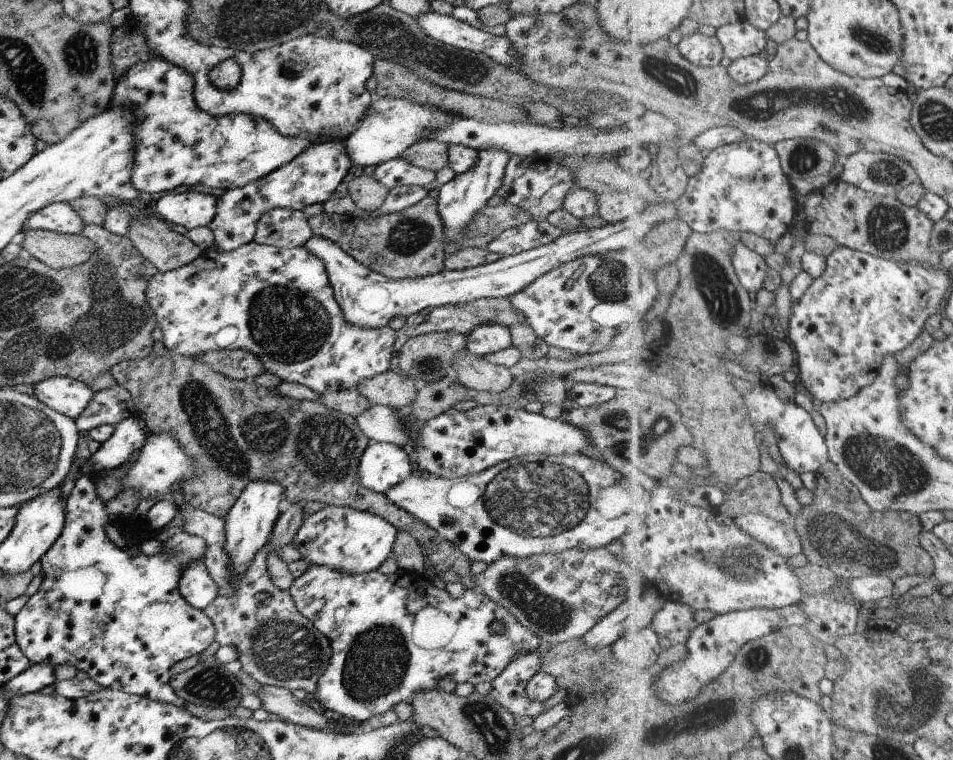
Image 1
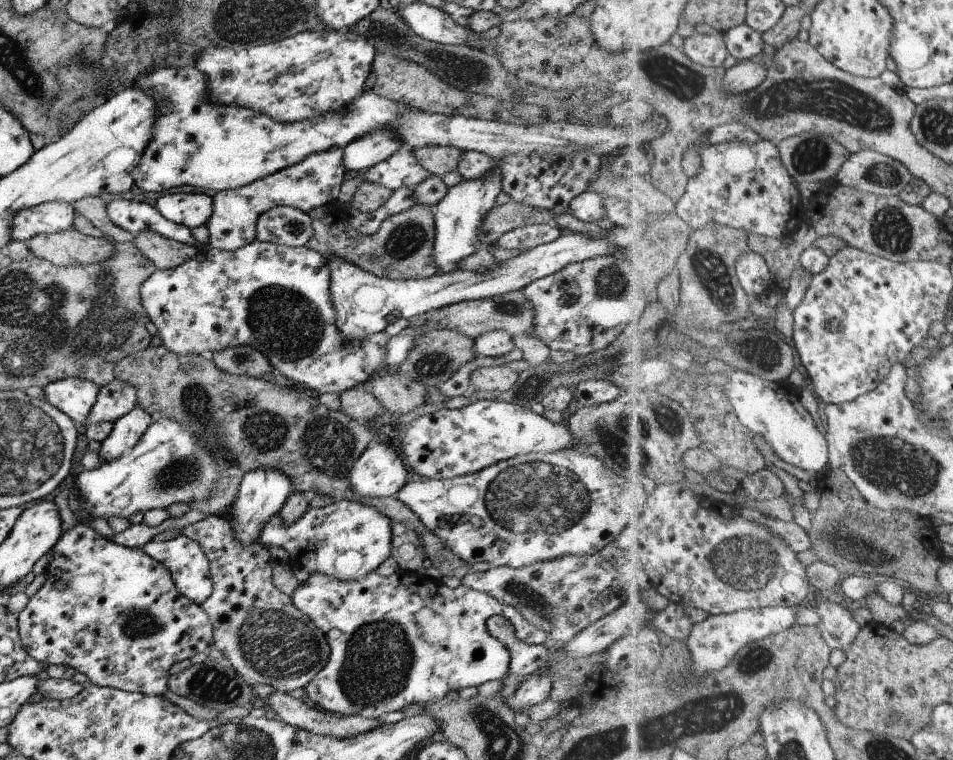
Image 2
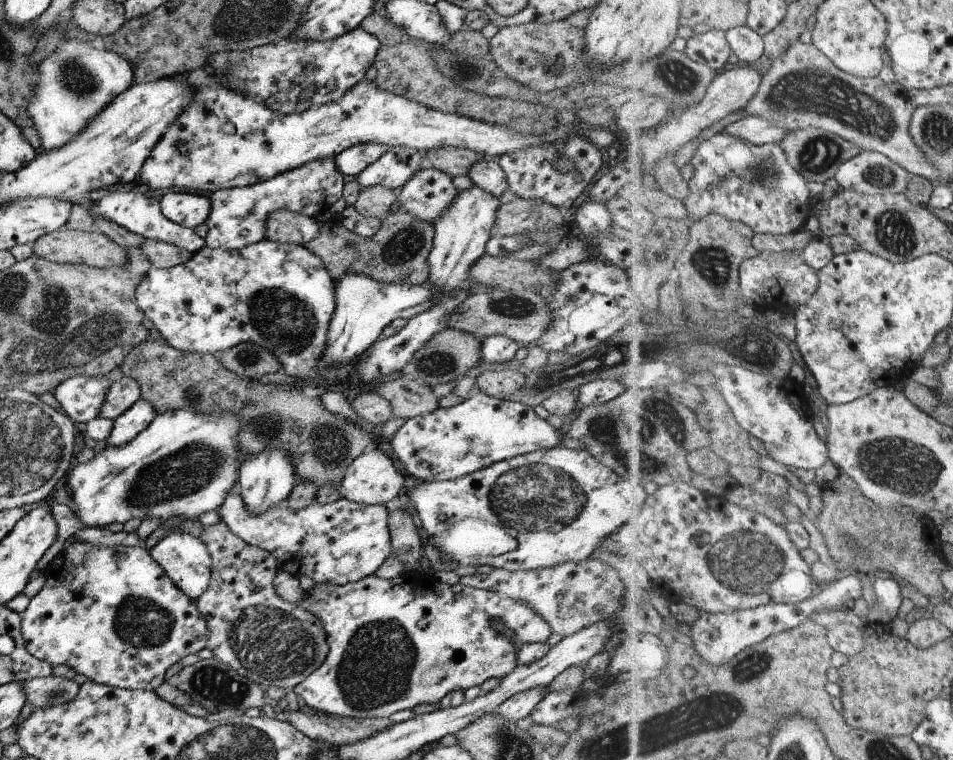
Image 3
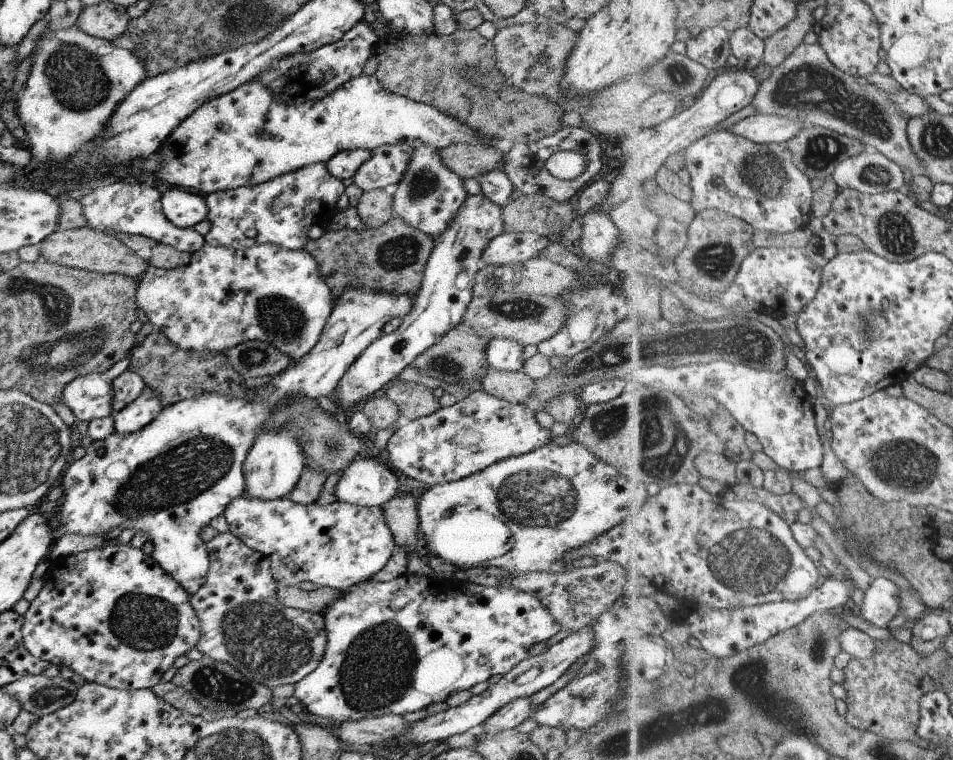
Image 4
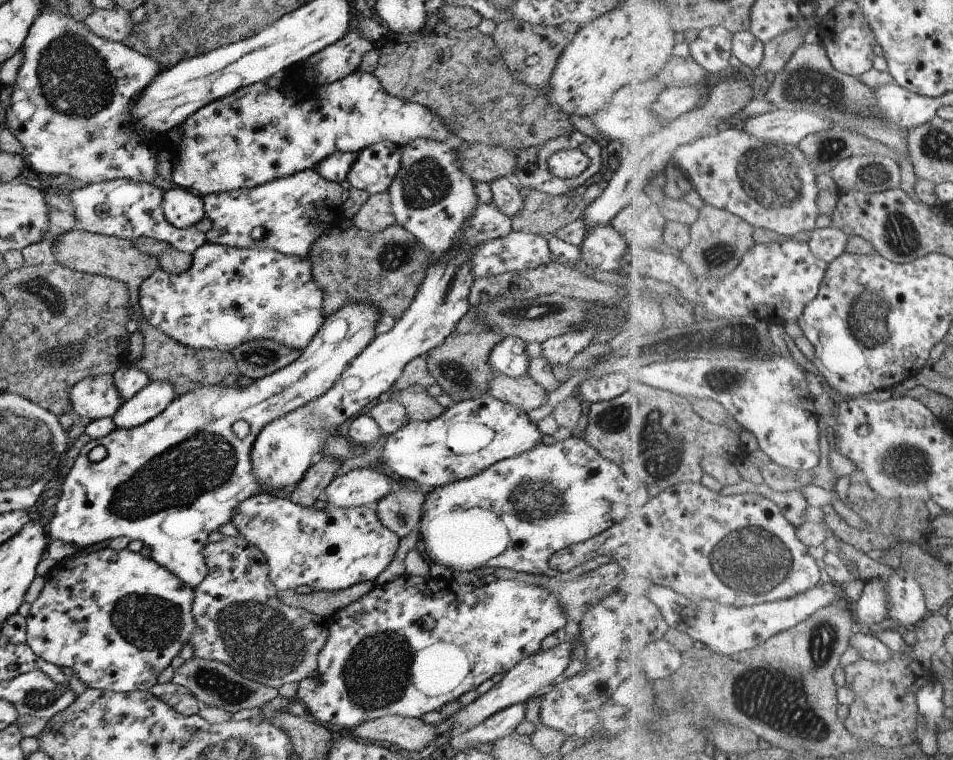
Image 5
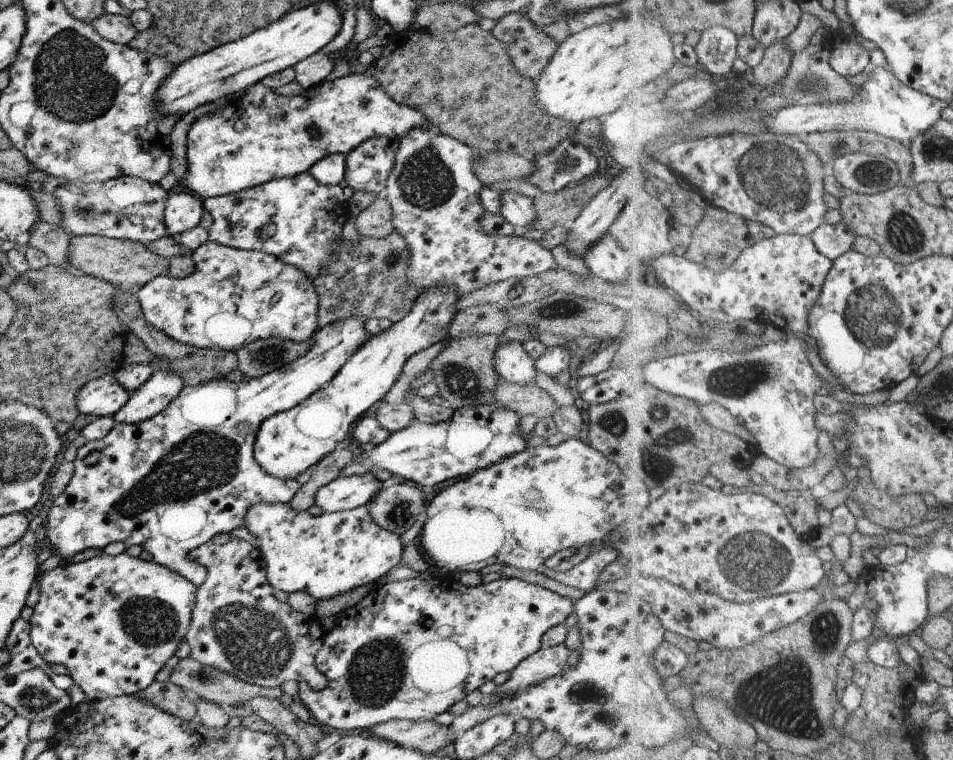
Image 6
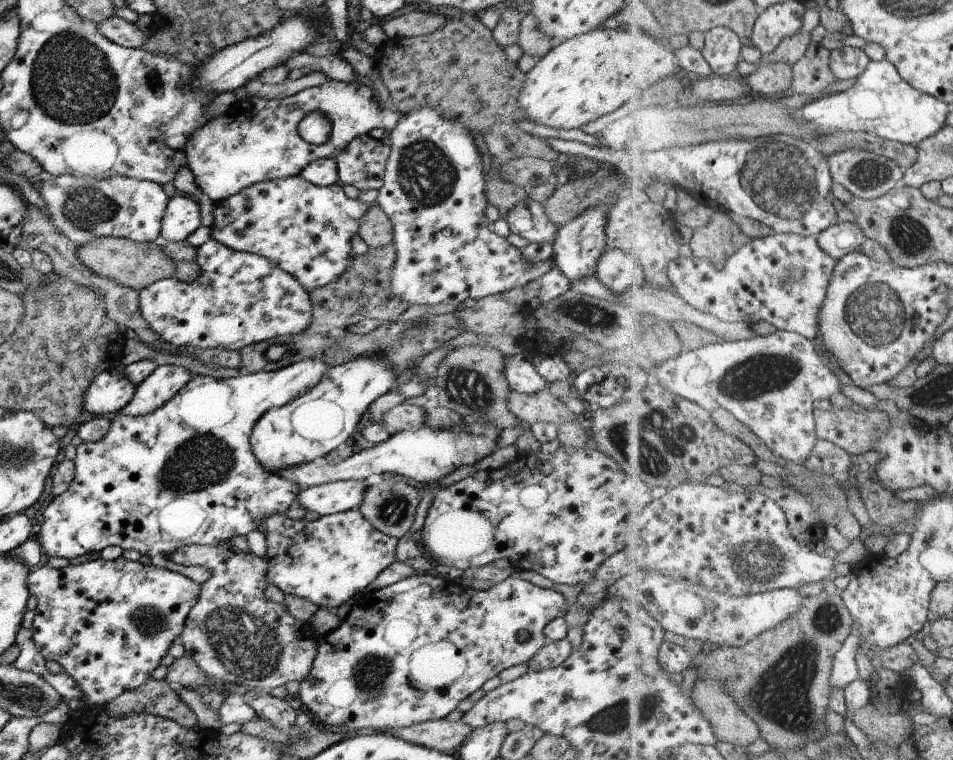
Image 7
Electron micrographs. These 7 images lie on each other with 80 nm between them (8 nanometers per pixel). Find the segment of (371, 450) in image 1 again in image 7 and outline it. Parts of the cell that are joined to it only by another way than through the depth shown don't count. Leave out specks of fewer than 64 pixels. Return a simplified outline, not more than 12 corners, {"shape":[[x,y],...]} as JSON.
{"shape":[[367,481],[303,488],[295,502],[319,516],[357,509]]}

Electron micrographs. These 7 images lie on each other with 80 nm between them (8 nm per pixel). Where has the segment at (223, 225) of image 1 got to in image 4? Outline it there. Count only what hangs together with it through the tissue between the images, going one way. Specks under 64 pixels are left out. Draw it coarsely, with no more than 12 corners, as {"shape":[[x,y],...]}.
{"shape":[[324,162],[204,196],[205,244],[303,249],[344,185]]}

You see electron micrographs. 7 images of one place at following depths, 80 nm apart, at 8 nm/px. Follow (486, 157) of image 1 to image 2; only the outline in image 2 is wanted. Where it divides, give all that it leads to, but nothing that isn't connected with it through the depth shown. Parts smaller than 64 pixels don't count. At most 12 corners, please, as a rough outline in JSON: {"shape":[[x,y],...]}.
{"shape":[[500,159],[461,179],[433,206],[437,273],[475,252],[500,192]]}

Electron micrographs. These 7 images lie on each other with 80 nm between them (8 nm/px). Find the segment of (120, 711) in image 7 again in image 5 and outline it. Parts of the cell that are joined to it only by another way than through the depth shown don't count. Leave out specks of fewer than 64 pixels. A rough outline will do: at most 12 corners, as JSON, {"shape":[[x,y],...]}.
{"shape":[[171,681],[148,691],[183,716],[201,707],[186,688]]}

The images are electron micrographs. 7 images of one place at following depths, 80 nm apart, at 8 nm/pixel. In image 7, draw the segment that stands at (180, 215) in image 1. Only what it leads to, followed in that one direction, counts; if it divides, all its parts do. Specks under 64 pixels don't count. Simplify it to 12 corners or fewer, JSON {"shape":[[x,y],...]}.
{"shape":[[173,195],[159,241],[185,241],[199,225],[199,205]]}

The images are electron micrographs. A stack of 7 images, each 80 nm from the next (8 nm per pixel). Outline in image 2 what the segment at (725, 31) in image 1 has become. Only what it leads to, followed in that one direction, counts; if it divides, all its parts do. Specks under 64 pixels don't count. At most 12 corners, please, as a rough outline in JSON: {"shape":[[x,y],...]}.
{"shape":[[746,22],[721,34],[737,62],[757,59],[764,35]]}

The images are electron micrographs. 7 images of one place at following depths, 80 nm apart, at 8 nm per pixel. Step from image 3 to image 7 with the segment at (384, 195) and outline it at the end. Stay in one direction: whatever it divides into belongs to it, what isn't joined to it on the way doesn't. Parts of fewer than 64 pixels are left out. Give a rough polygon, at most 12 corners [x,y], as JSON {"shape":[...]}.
{"shape":[[377,203],[360,218],[357,234],[368,247],[392,242],[392,224]]}

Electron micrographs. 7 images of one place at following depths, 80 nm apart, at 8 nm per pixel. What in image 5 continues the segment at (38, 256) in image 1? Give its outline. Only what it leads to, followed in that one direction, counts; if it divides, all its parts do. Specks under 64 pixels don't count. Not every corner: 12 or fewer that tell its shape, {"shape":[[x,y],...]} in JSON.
{"shape":[[74,228],[49,247],[57,263],[127,285],[144,321],[138,288],[159,268],[128,240]]}

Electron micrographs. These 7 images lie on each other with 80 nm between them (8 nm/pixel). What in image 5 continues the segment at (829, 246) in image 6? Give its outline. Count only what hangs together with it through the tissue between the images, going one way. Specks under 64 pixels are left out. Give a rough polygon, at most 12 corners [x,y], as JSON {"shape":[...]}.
{"shape":[[829,226],[813,230],[807,243],[830,263],[845,252],[847,235]]}

